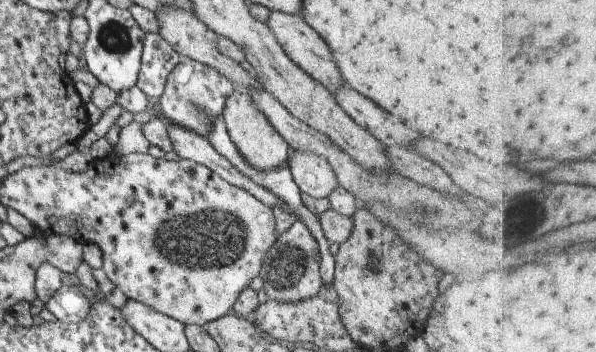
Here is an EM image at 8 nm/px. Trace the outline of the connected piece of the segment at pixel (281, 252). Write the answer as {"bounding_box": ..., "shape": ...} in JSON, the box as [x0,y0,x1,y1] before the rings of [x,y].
{"bounding_box":[258,220,322,302],"shape":[[[296,220],[290,229],[278,234],[278,239],[268,251],[268,256],[269,259],[262,263],[258,275],[264,281],[262,290],[267,298],[295,302],[317,294],[322,284],[318,244],[301,221]]]}

